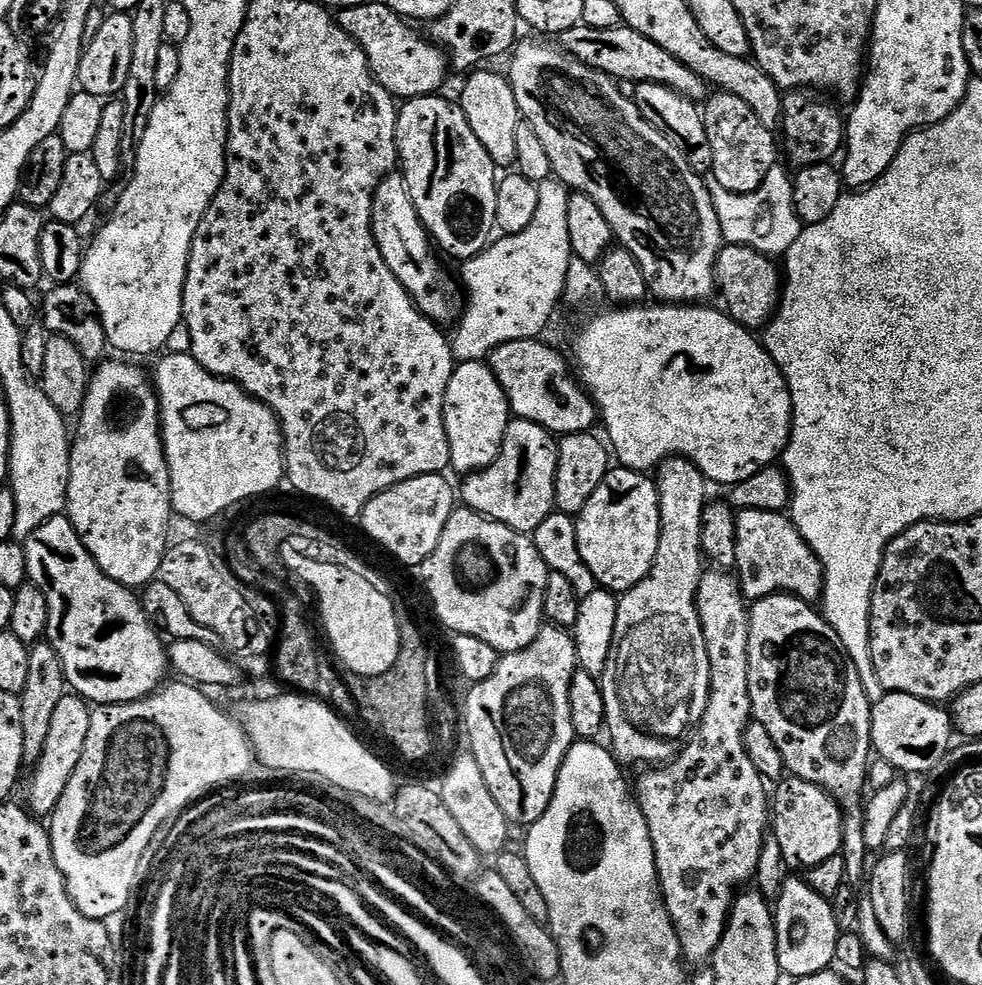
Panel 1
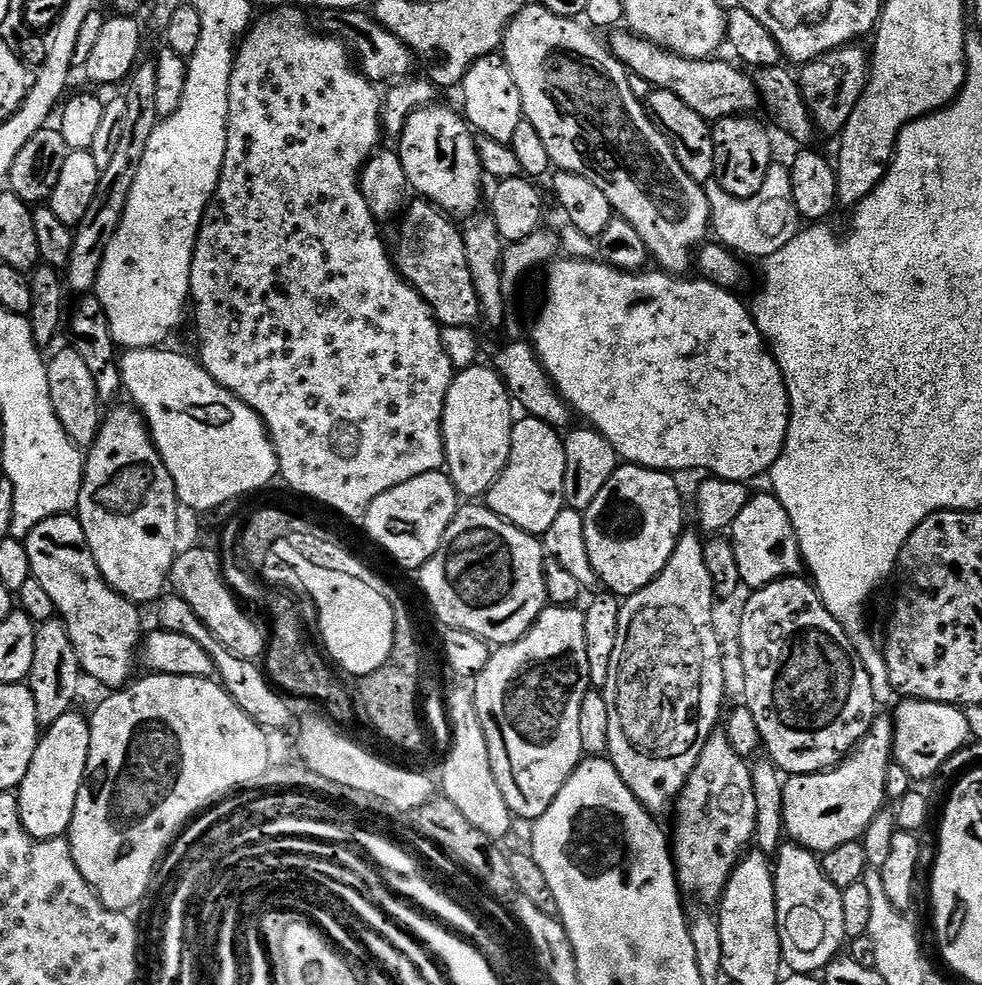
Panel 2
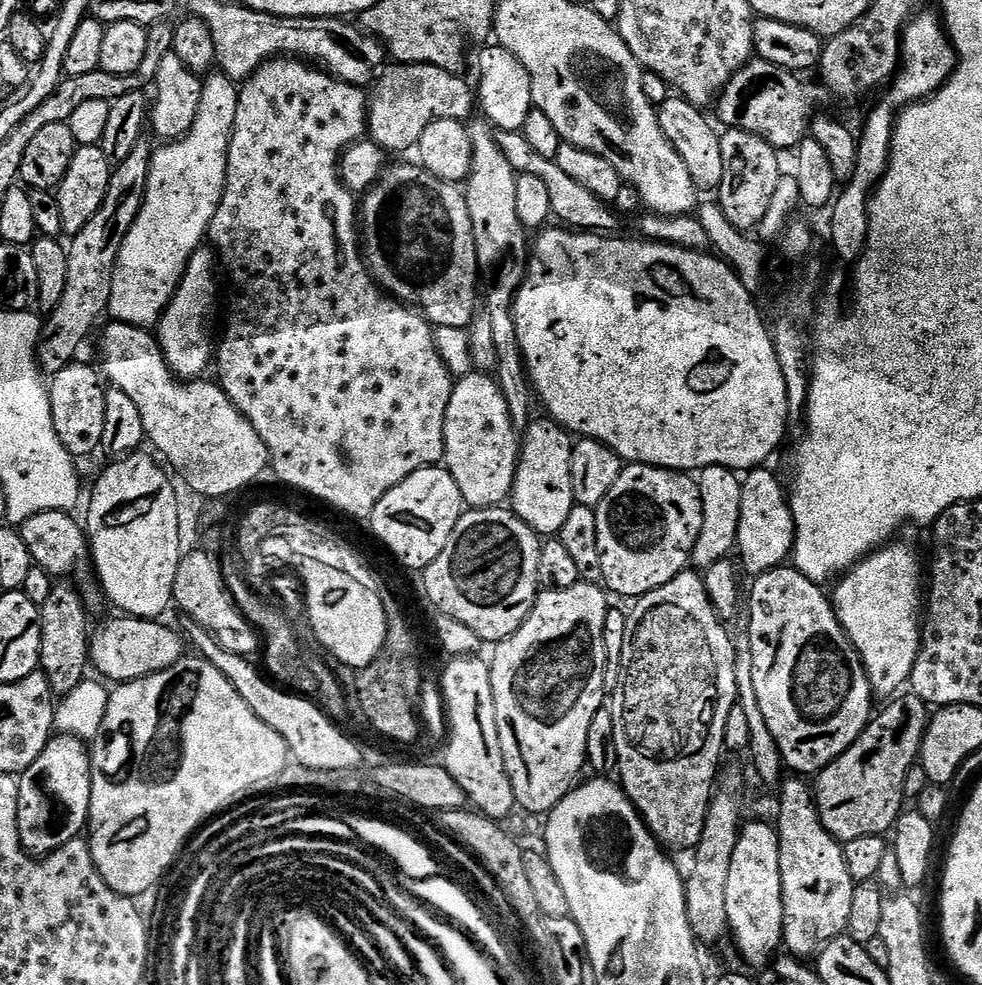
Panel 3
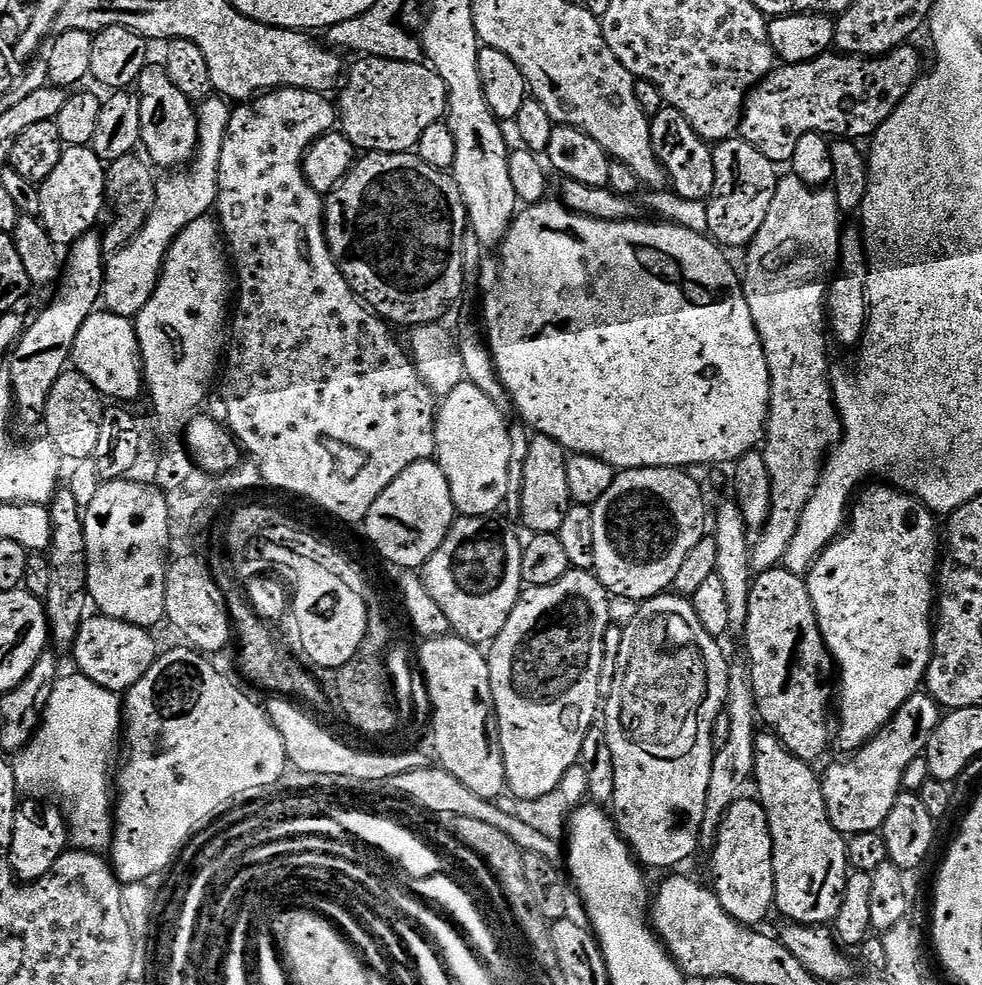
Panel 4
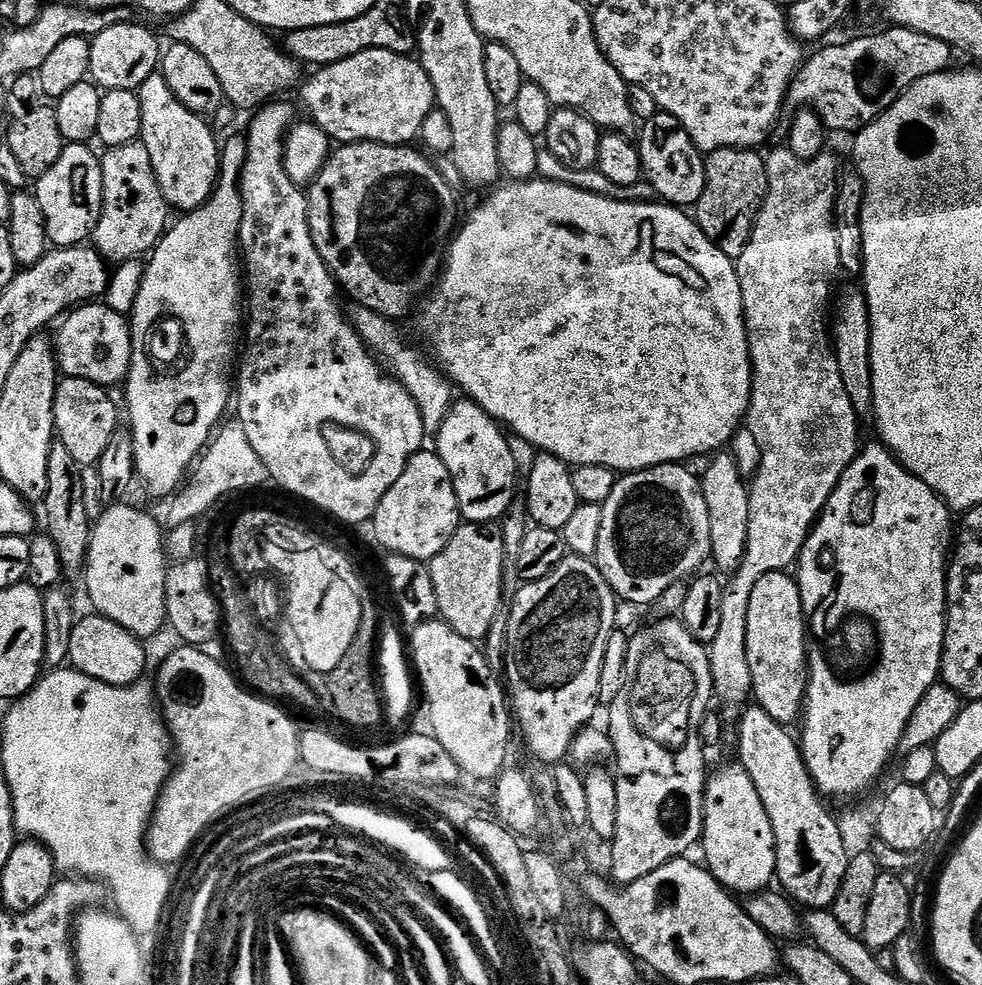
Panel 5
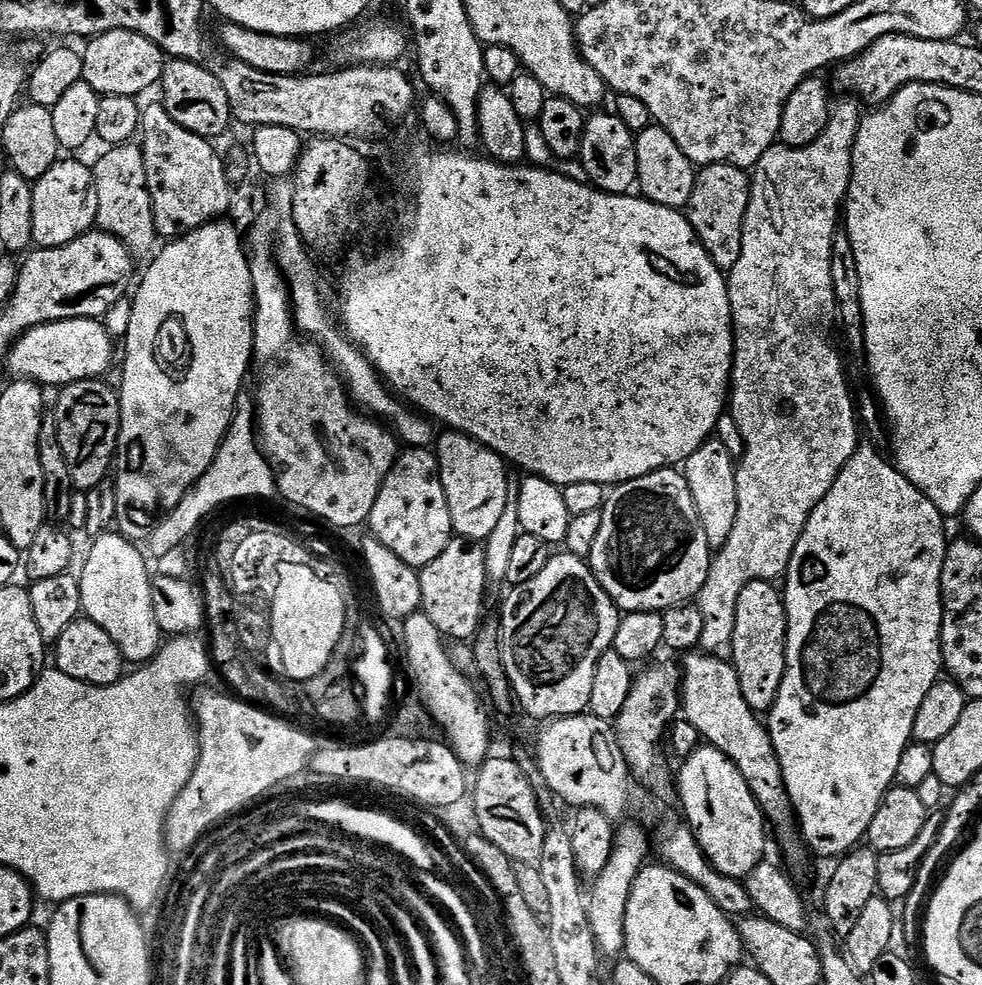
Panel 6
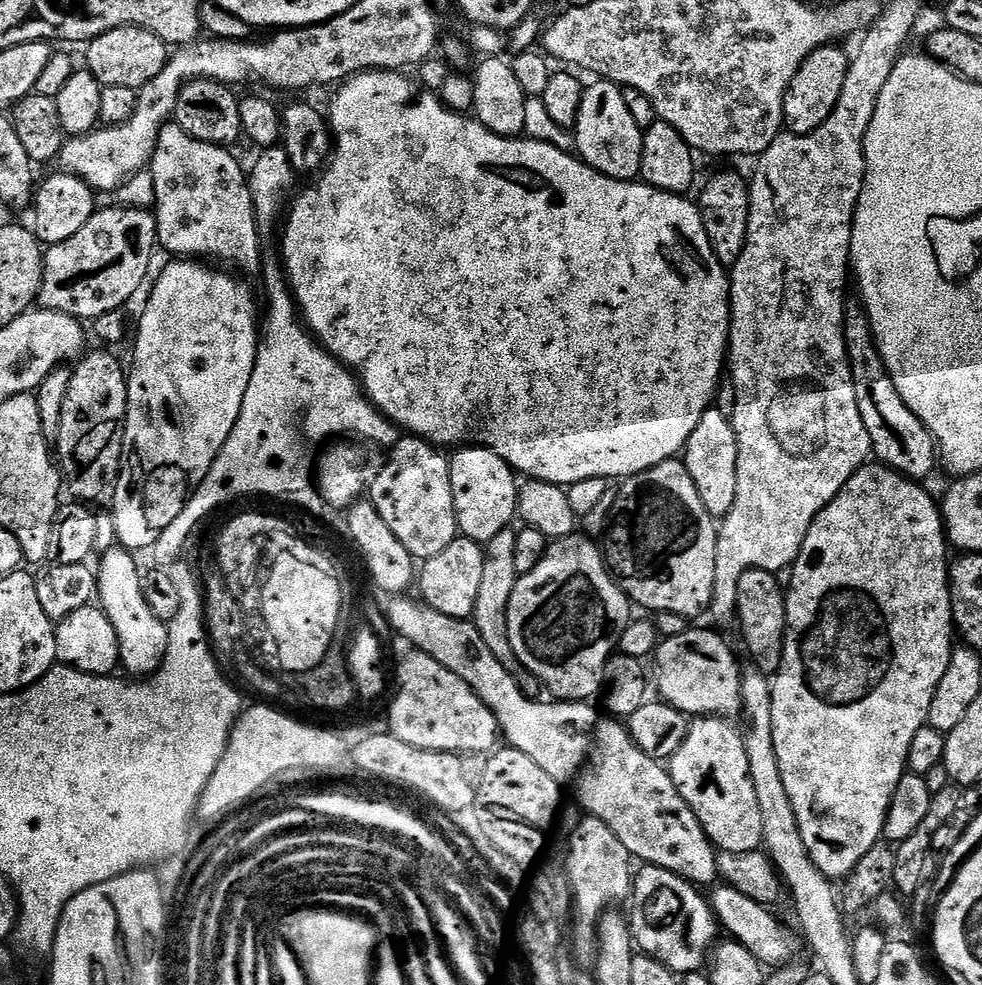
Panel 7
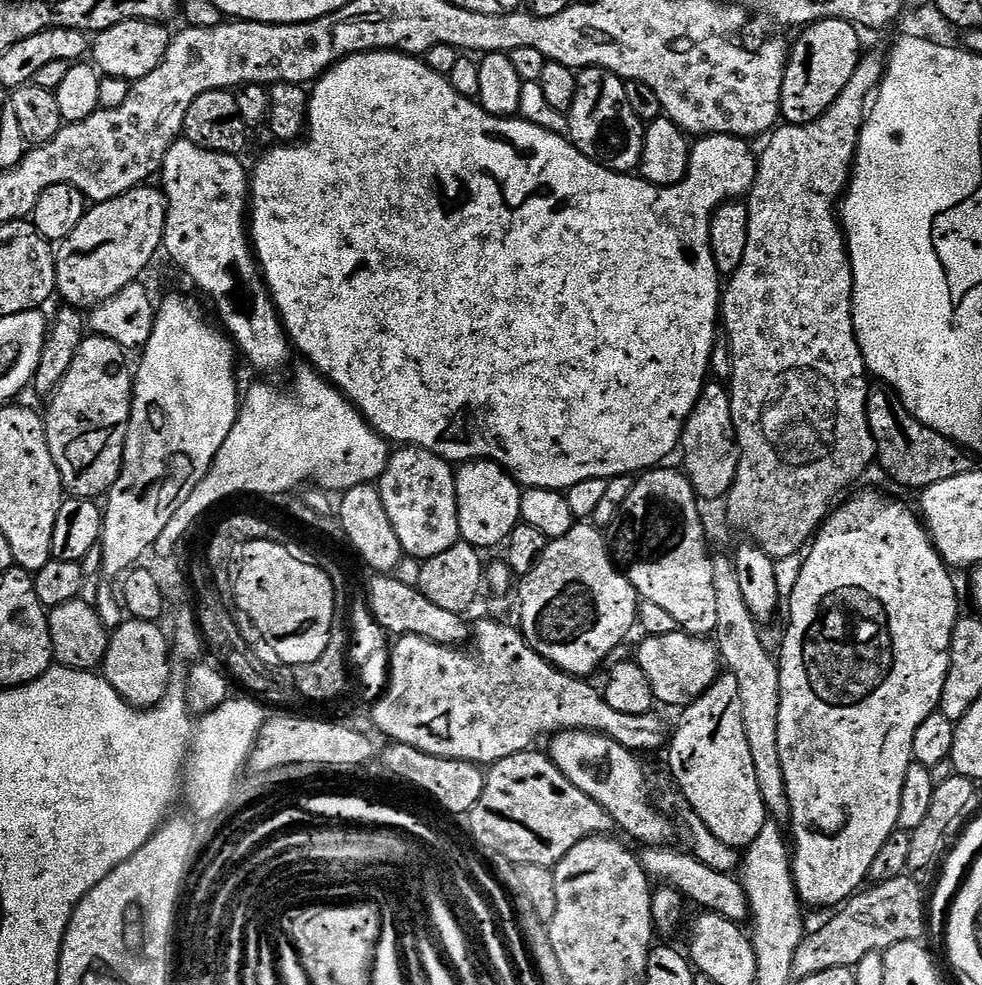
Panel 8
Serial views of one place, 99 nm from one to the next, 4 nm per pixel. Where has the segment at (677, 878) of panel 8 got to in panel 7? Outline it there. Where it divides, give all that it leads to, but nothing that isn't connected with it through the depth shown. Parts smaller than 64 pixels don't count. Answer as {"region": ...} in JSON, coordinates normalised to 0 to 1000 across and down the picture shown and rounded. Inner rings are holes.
{"region":[[[734,896],[726,901],[723,907],[723,917],[729,933],[732,935],[732,941],[744,953],[752,955],[772,977],[781,981],[783,984],[794,983],[797,979],[802,979],[815,966],[817,954],[814,949],[811,950],[789,930],[787,923],[781,918],[773,918],[766,912],[761,911],[757,906],[745,902],[744,897]]]}

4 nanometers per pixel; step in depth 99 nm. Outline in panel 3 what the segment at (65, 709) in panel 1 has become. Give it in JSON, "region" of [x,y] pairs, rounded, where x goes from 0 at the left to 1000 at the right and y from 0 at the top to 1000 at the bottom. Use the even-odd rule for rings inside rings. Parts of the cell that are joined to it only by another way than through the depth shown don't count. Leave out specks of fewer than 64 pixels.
{"region":[[[57,745],[35,770],[25,784],[19,785],[16,802],[16,845],[25,865],[40,871],[67,859],[87,844],[92,820],[94,774],[91,760],[72,745]]]}

